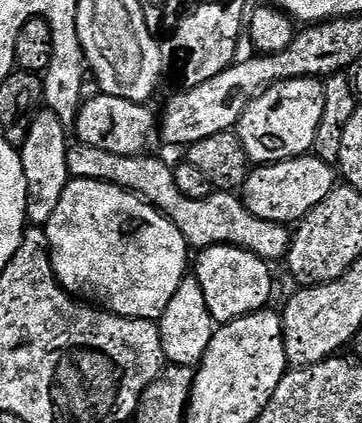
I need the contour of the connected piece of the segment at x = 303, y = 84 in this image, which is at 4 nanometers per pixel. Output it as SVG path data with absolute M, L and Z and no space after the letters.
M316 77L287 79L285 83L276 83L258 101L246 109L243 121L253 131L261 134L264 145L277 151L281 157L307 155L324 127L324 110L328 101L325 84Z

